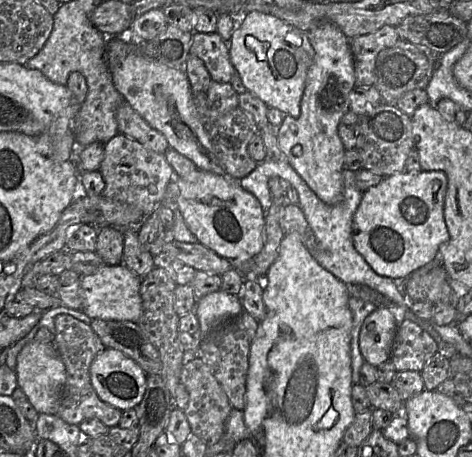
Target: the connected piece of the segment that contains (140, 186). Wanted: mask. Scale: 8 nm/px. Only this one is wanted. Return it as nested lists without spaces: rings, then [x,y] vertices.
[[[122,134],[104,144],[104,158],[99,171],[105,181],[104,197],[136,206],[145,216],[163,205],[167,185],[175,178],[174,170],[164,154],[149,150]]]

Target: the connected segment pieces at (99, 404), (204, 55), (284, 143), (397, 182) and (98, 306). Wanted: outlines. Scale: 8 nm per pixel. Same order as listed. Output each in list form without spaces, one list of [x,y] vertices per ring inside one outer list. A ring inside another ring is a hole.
[[[60,314],[55,319],[56,334],[54,346],[66,369],[66,382],[59,401],[57,416],[72,425],[79,425],[86,419],[98,419],[107,427],[119,424],[122,411],[105,402],[97,395],[90,380],[90,366],[95,357],[106,347],[90,324],[69,314]]]
[[[194,32],[190,55],[204,62],[213,81],[229,83],[236,73],[230,60],[229,44],[218,32]]]
[[[321,23],[307,31],[315,56],[310,65],[303,95],[300,115],[294,118],[286,115],[277,129],[277,143],[293,169],[306,182],[317,197],[327,205],[337,205],[344,197],[343,169],[345,148],[338,134],[341,118],[350,110],[350,92],[355,87],[354,59],[350,39],[333,23]]]
[[[402,171],[384,177],[377,185],[363,192],[353,217],[352,240],[356,250],[376,273],[394,281],[405,280],[413,271],[438,258],[438,249],[449,239],[444,220],[443,204],[447,177],[442,171]]]
[[[123,263],[103,265],[95,273],[82,276],[80,296],[82,311],[91,319],[132,321],[137,323],[142,314],[142,299],[140,296],[141,280]]]

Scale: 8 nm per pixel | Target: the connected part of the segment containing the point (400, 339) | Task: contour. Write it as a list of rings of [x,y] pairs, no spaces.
[[[405,318],[400,320],[390,360],[396,371],[418,371],[438,352],[439,343],[420,325]]]

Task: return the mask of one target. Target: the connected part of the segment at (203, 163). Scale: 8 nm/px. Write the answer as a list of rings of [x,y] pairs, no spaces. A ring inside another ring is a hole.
[[[130,54],[112,65],[111,75],[116,90],[131,107],[167,139],[169,147],[189,158],[198,169],[225,175],[210,138],[200,121],[193,102],[193,93],[184,70]]]

